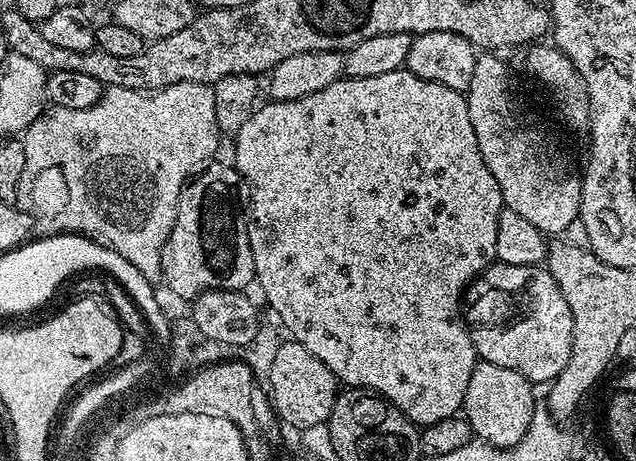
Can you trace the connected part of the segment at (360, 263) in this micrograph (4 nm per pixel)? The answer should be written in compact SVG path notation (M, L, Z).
M400 70L377 74L377 78L340 78L325 86L325 90L317 90L317 94L266 103L260 103L233 136L234 167L244 181L251 180L251 216L249 212L247 233L253 250L257 288L259 284L268 306L283 323L286 335L305 346L313 358L321 358L340 385L361 388L390 400L394 408L404 412L417 426L448 420L462 409L469 374L473 374L473 366L477 362L475 347L461 310L459 314L459 299L467 283L481 277L495 260L497 222L505 207L497 178L489 174L489 166L485 166L481 158L477 134L473 134L473 122L469 122L466 95Z

